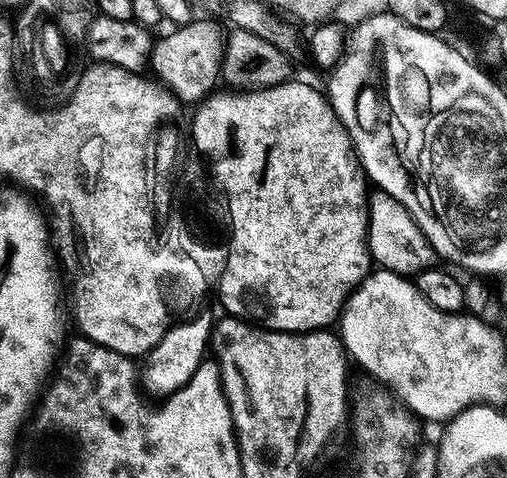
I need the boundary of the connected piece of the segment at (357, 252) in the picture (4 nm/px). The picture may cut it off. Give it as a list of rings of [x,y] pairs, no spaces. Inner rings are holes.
[[[291,78],[286,83],[277,84],[271,88],[262,88],[259,92],[225,91],[211,94],[201,101],[196,110],[198,114],[194,118],[194,140],[192,136],[193,147],[204,157],[209,171],[210,168],[214,171],[214,180],[222,187],[222,192],[226,195],[226,208],[230,211],[230,244],[228,240],[228,251],[224,256],[224,267],[216,281],[216,292],[218,288],[218,296],[222,299],[223,306],[227,308],[225,311],[229,315],[247,322],[261,322],[271,332],[297,332],[301,334],[329,329],[329,324],[333,320],[335,323],[341,317],[346,300],[361,284],[362,279],[370,275],[372,271],[370,247],[366,245],[368,180],[360,171],[354,145],[350,143],[350,136],[346,133],[346,127],[338,120],[329,99],[323,93],[321,96],[312,85],[301,84],[297,78]],[[318,208],[324,208],[324,232],[306,232],[308,230],[306,226],[310,226],[306,222],[310,222],[310,214],[314,216],[314,210],[318,212]]]

